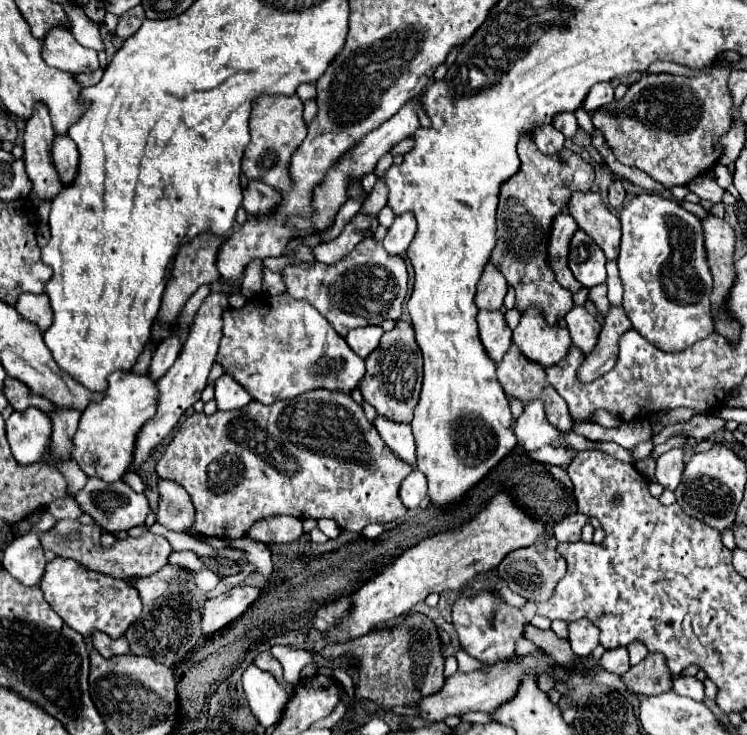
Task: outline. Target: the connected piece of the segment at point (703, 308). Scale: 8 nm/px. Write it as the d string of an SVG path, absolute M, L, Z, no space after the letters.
M655 193L635 195L633 201L627 207L623 207L619 219L623 227L623 239L617 265L625 285L623 309L631 319L633 329L661 351L681 351L705 339L715 329L715 325L709 301L713 279L707 267L701 219L685 211L677 201L665 199Z

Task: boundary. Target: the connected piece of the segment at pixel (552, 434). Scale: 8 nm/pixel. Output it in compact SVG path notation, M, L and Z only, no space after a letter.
M539 399L527 403L523 415L517 419L517 423L513 427L519 445L525 447L527 451L537 451L545 445L565 445L575 451L602 450L621 461L634 462L629 451L615 442L593 442L573 431L563 433L563 431L557 430L547 421L547 417L541 409L543 409L543 403Z

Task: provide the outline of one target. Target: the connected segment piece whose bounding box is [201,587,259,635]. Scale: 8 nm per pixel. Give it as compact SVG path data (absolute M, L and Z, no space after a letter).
M233 587L229 593L207 599L201 613L203 635L223 629L227 623L237 619L257 597L259 589L255 587Z

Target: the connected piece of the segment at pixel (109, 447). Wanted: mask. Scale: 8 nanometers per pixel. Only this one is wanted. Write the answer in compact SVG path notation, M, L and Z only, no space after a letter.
M121 371L111 373L107 377L107 383L109 389L103 401L91 403L91 407L87 407L87 411L83 411L81 415L79 429L73 437L73 459L79 463L85 475L99 477L107 483L115 483L123 477L123 473L127 473L127 469L133 463L137 433L157 413L159 387L157 379L151 379L149 375Z

